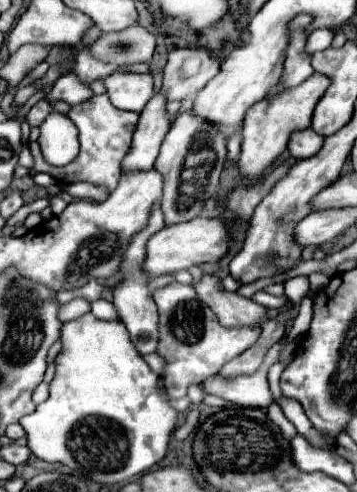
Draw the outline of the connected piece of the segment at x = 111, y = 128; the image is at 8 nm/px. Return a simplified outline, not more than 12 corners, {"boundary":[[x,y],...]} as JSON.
{"boundary":[[106,94],[72,106],[80,154],[58,182],[116,188],[138,114]]}

